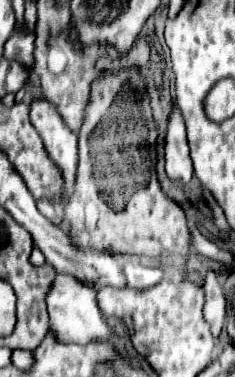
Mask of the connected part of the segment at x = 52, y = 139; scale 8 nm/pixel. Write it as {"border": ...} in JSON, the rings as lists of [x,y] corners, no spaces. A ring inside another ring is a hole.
{"border":[[[32,101],[32,125],[44,139],[44,147],[48,151],[48,157],[56,163],[56,167],[62,171],[64,179],[64,193],[62,193],[62,205],[66,203],[68,195],[74,189],[76,169],[78,169],[78,135],[74,135],[66,125],[60,113],[46,101]]]}

